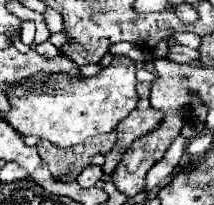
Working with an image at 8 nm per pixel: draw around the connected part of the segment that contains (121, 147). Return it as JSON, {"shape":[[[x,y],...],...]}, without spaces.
{"shape":[[[149,82],[137,84],[137,93],[139,101],[135,110],[133,110],[125,120],[121,120],[121,124],[117,124],[117,144],[113,146],[113,150],[109,154],[105,154],[105,164],[101,166],[103,174],[111,174],[113,168],[117,168],[117,164],[121,162],[121,156],[131,148],[131,144],[135,140],[139,140],[141,136],[147,136],[149,132],[153,132],[153,128],[157,128],[157,124],[161,124],[164,114],[155,110],[150,105]]]}

